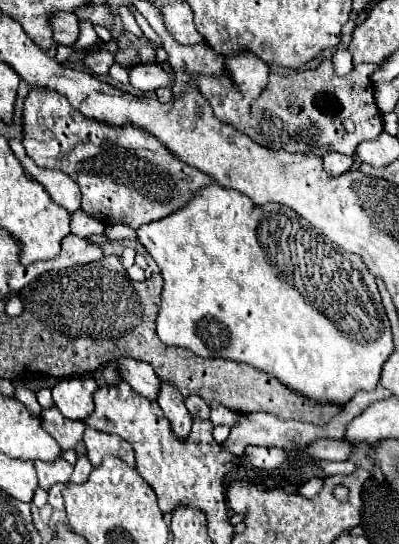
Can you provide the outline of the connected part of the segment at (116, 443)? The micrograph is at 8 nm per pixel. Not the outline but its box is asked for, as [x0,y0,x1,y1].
[83,428,135,466]

